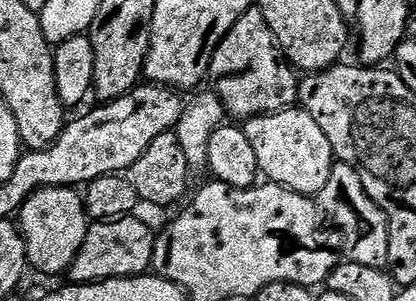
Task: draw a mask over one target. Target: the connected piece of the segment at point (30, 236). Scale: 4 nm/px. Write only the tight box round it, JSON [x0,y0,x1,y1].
[17,186,89,273]

